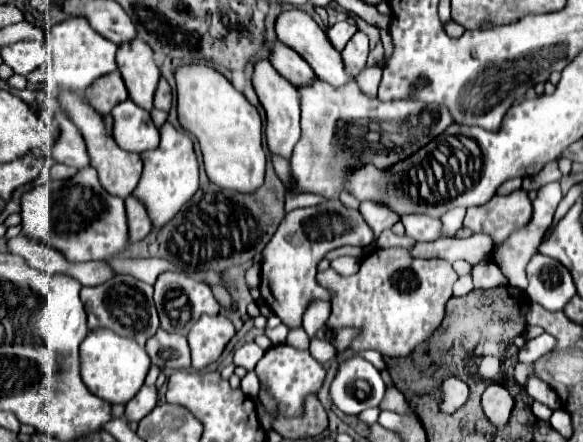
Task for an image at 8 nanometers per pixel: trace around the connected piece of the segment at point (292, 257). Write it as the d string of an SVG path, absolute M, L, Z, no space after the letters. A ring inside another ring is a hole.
M329 199L313 207L291 211L279 225L273 239L267 243L267 249L263 249L259 285L263 301L283 325L289 329L301 327L301 317L313 299L329 301L327 291L319 289L319 283L315 281L317 263L325 257L325 253L343 245L365 247L373 241L373 237L375 235L365 223L363 215L357 209L345 207L339 199Z

